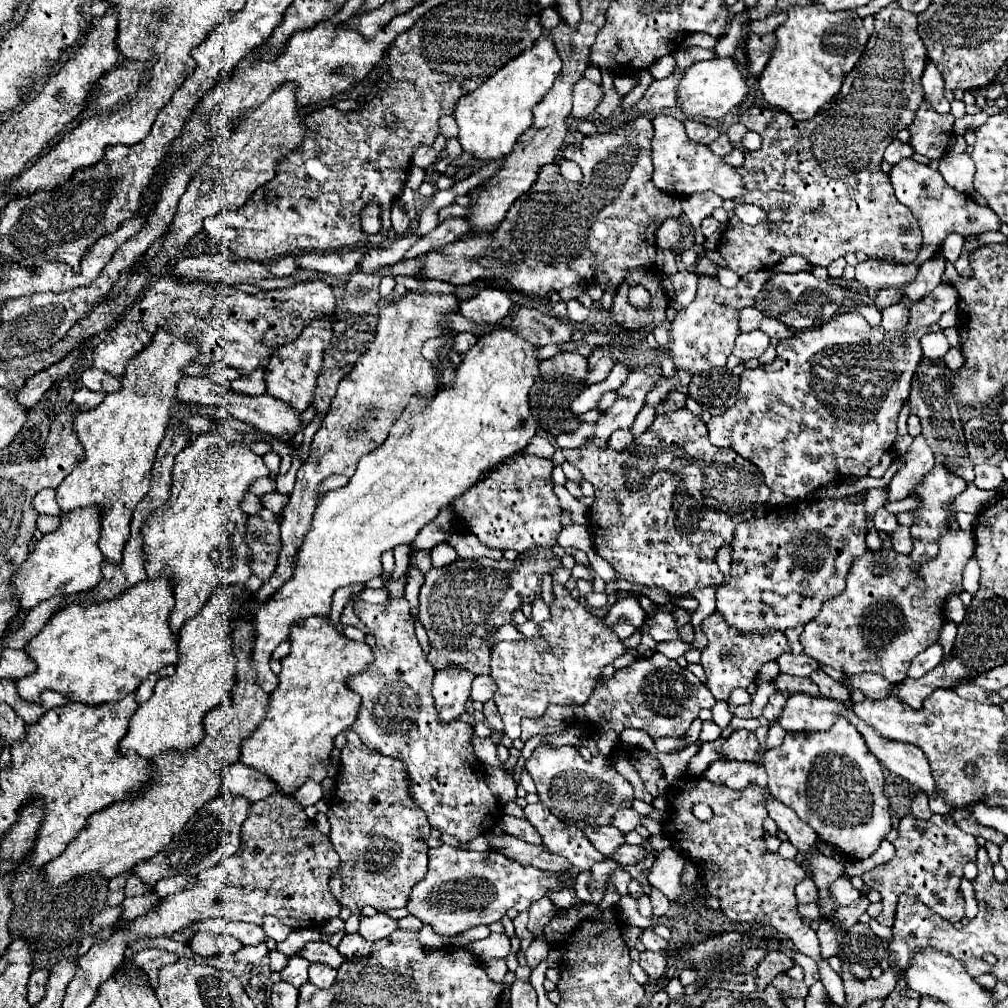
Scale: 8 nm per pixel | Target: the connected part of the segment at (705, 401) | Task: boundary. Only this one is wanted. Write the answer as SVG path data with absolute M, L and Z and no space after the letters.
M712 369L702 375L694 375L688 385L688 395L708 413L722 415L728 411L738 393L738 375L724 369Z

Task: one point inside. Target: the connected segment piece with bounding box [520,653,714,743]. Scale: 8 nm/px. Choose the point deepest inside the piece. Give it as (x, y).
(656, 695)

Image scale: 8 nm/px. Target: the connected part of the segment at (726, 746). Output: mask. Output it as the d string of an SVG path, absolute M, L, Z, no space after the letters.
M748 729L734 731L726 741L710 741L700 747L700 751L690 759L688 773L700 775L704 773L712 761L726 759L726 761L746 761L762 765L760 757L760 743L756 735Z

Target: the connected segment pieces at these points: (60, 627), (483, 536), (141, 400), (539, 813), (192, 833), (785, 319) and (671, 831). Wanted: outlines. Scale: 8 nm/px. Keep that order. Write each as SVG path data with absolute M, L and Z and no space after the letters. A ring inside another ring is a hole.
M158 577L156 581L140 581L114 601L104 601L100 605L88 603L86 607L68 605L66 609L58 611L34 639L26 643L24 651L36 665L36 671L26 677L14 679L20 697L26 699L28 703L40 705L42 703L40 693L50 689L62 693L70 703L84 703L84 705L102 705L124 699L140 685L140 681L144 681L144 677L156 673L166 665L178 663L176 637L172 637L168 627L172 607L174 607L172 583L162 577Z
M520 455L512 463L492 471L484 481L468 489L468 493L462 493L454 501L454 513L488 547L514 549L518 553L530 547L552 547L562 529L562 509L552 491L552 467L550 459Z
M166 331L156 333L152 343L126 367L122 391L110 393L94 411L74 417L72 429L84 449L84 459L56 489L56 501L62 515L82 507L98 507L104 513L98 547L110 563L122 561L132 513L150 489L150 469L170 419L168 407L176 401L176 381L184 375L182 367L194 363L196 353L194 345Z
M536 803L536 805L526 805L526 819L530 821L530 825L538 831L538 835L542 837L542 847L554 855L562 855L570 861L570 867L564 871L564 875L560 875L560 885L564 885L566 881L576 879L582 871L590 871L590 867L596 861L606 861L606 857L602 853L598 853L594 849L594 845L584 837L584 833L580 829L576 829L574 825L566 825L564 821L560 821L556 815L550 813L550 809L544 803Z
M216 797L200 813L196 813L184 829L172 837L172 843L168 843L160 853L150 857L148 861L136 863L132 869L134 875L138 875L148 887L152 887L156 881L164 877L174 877L174 875L198 875L200 871L216 865L220 859L232 855L238 851L240 845L240 827L244 819L248 817L250 803L240 799L240 797Z
M776 273L764 283L764 289L756 295L754 307L766 317L778 319L780 323L800 331L812 329L820 325L820 321L828 321L828 317L834 317L840 311L842 303L846 303L846 289L830 281L818 281L812 273Z
M684 777L678 785L670 785L666 801L670 817L666 819L666 827L662 827L662 835L672 841L678 839L678 851L690 861L698 863L704 897L718 897L724 915L732 921L758 921L776 927L780 933L786 933L800 953L812 957L818 963L820 981L824 983L826 993L834 1005L842 1007L842 981L838 973L830 969L828 961L820 961L816 931L803 923L797 910L794 887L802 881L802 877L806 877L806 871L800 863L796 865L796 861L782 859L778 853L770 853L766 849L762 835L762 823L768 817L764 791L756 783L746 785L742 791L732 791L706 779ZM694 803L708 803L714 811L714 817L704 823L696 819L692 813ZM684 843L690 843L690 849L684 849Z

